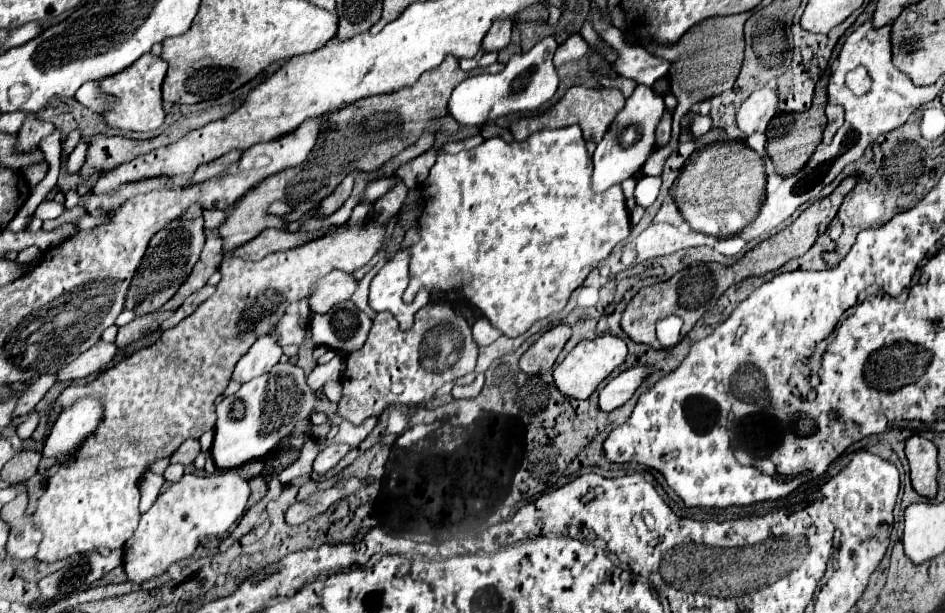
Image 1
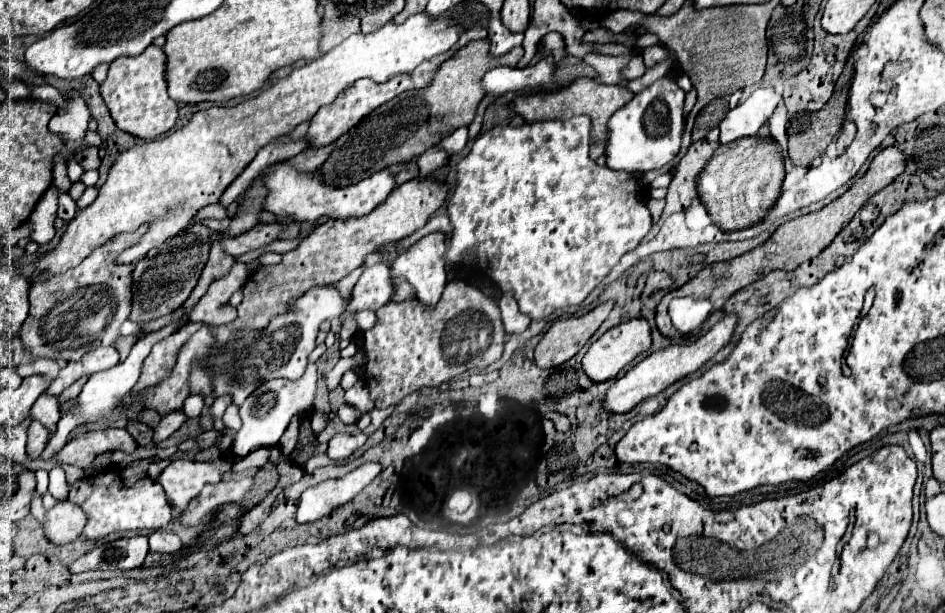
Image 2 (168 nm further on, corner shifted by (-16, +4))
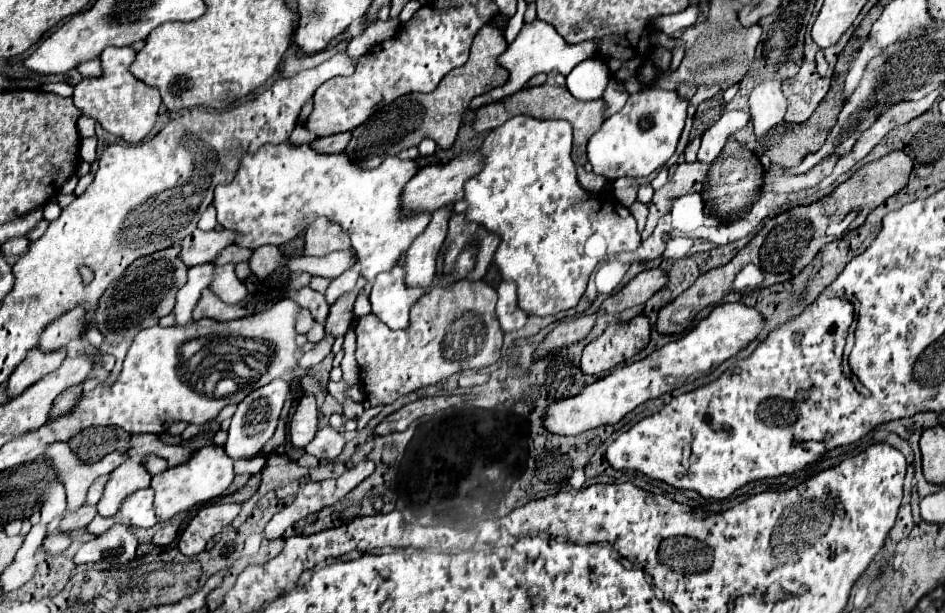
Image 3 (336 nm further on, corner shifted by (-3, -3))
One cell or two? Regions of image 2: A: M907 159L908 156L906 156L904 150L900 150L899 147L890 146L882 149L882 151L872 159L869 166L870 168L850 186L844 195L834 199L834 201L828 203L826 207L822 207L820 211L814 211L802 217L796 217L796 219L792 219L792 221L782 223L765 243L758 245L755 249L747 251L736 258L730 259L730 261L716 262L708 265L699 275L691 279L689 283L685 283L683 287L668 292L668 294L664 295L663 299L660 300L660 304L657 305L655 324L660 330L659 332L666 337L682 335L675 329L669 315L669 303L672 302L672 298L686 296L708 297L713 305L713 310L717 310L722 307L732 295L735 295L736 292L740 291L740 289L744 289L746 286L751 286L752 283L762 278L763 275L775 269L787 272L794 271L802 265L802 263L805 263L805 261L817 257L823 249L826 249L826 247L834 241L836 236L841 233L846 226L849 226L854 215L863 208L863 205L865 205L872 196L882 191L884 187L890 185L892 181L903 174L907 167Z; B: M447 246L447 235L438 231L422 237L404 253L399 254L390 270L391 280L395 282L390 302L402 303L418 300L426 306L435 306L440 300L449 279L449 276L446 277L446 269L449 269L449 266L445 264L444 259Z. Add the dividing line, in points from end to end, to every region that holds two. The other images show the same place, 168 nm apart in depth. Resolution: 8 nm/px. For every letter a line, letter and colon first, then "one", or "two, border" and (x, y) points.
A: one
B: two, border (394, 281), (398, 277), (402, 277), (415, 291), (416, 299)

